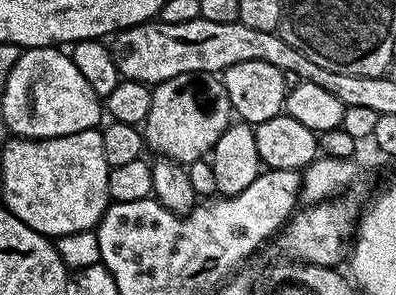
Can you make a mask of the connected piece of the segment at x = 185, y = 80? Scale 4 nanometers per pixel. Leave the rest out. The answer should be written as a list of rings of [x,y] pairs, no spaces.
[[[190,72],[177,74],[177,78],[169,78],[165,82],[151,88],[151,105],[147,119],[141,125],[143,138],[148,149],[156,153],[156,157],[173,160],[184,166],[195,160],[204,159],[210,153],[212,146],[221,138],[221,134],[233,123],[233,113],[229,94],[225,90],[222,79],[213,72]]]

